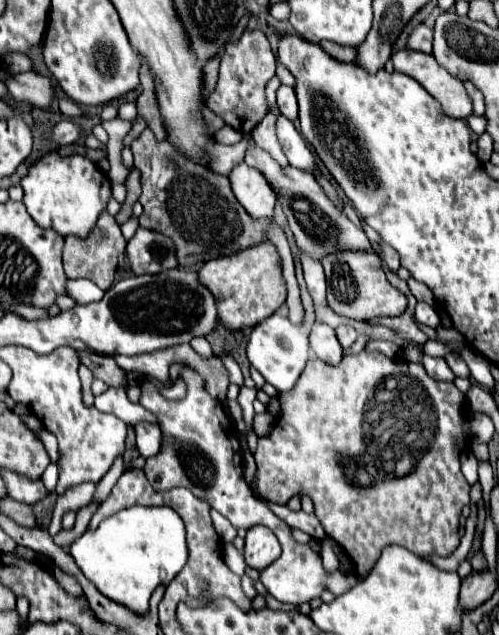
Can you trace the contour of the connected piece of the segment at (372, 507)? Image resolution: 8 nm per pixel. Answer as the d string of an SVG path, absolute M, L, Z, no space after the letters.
M358 352L358 354L348 354L342 358L338 366L326 366L324 362L318 362L316 356L312 356L294 386L294 390L280 394L278 396L282 402L282 414L276 420L274 430L258 438L258 446L254 450L254 460L256 460L256 476L254 476L254 488L256 492L272 500L272 496L284 494L284 496L294 496L294 494L306 494L312 498L316 516L320 524L324 526L326 534L336 540L344 552L350 556L350 560L356 566L356 572L364 576L364 572L370 572L372 566L378 562L380 552L384 544L400 544L402 548L410 548L414 554L428 558L430 554L436 556L450 556L454 548L460 544L458 536L458 518L460 512L466 504L470 504L470 484L460 472L460 450L462 450L462 438L464 438L464 394L452 384L452 382L438 382L430 378L424 370L422 364L408 364L408 362L396 362L386 358L380 352Z

